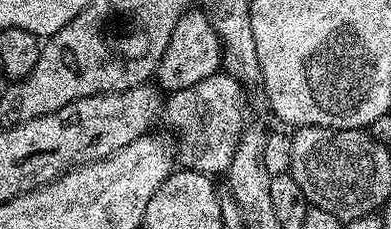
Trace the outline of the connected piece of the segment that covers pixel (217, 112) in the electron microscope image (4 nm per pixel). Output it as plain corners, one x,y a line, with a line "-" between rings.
218,71
203,79
203,83
195,83
195,87
183,87
183,91
175,91
164,98
163,117
177,132
175,157
180,168
210,175
228,174
231,155
235,155
241,130
247,124
244,96
241,84
230,73

